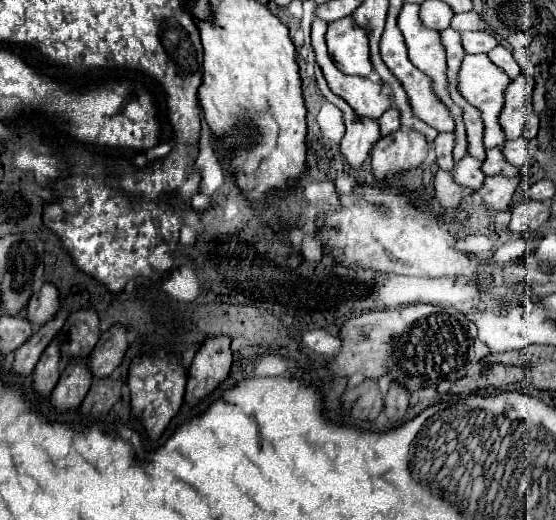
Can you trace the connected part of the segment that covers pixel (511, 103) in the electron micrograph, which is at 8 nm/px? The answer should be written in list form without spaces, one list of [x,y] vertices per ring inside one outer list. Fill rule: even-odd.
[[[517,76],[505,88],[505,104],[499,114],[499,124],[507,136],[507,140],[515,140],[523,136],[527,128],[529,138],[537,136],[539,130],[539,116],[531,108],[531,88],[533,82],[525,76]]]

